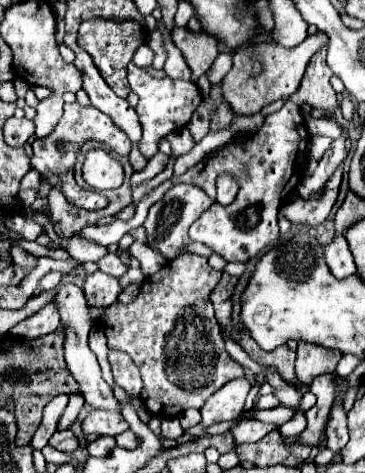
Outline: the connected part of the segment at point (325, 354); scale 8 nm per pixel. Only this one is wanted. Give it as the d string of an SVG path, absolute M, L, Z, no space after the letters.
M299 343L297 345L297 361L295 361L295 373L297 379L309 385L313 377L321 373L333 373L339 359L341 351L333 351L327 347L319 347L315 343Z

